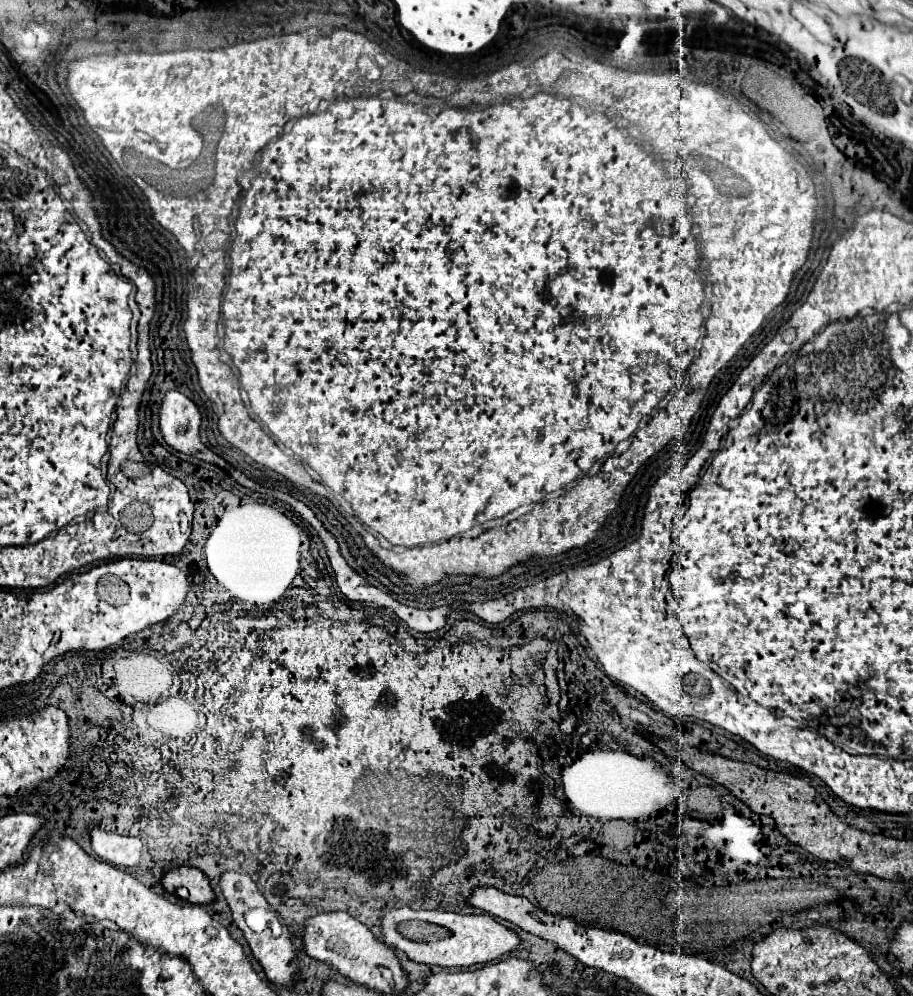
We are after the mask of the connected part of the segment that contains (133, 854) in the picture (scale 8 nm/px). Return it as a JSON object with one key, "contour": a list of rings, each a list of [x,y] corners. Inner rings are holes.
{"contour":[[[92,829],[92,849],[102,861],[118,867],[136,867],[142,853],[142,841],[130,835],[106,833],[102,829]]]}

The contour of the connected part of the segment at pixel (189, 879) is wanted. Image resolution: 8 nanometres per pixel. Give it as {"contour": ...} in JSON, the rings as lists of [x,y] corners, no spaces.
{"contour":[[[178,867],[168,871],[162,879],[162,885],[168,893],[176,893],[176,889],[186,887],[190,891],[188,901],[194,905],[208,905],[216,901],[210,879],[196,867]]]}

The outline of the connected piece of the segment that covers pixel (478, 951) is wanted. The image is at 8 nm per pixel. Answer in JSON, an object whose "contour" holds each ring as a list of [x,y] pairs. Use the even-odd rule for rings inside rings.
{"contour":[[[402,907],[402,909],[388,911],[384,915],[382,925],[384,925],[382,939],[386,943],[404,951],[412,961],[440,965],[440,967],[470,967],[474,963],[490,963],[490,961],[494,961],[502,955],[516,951],[522,943],[522,939],[512,929],[494,921],[494,917],[490,917],[490,915],[460,915],[460,913],[448,913],[448,911],[412,911],[408,907]],[[408,919],[422,919],[422,921],[428,921],[428,923],[444,925],[446,929],[450,929],[452,937],[442,939],[442,941],[434,941],[434,943],[408,941],[406,937],[402,937],[402,933],[398,929],[400,921],[408,921]]]}

